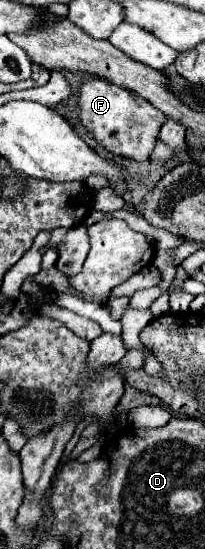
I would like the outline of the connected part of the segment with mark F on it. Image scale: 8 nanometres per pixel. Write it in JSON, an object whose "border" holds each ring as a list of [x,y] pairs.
{"border":[[[88,79],[78,91],[80,123],[96,137],[96,141],[114,155],[124,155],[134,161],[146,161],[154,149],[154,141],[166,115],[142,97],[118,87],[106,79]]]}

